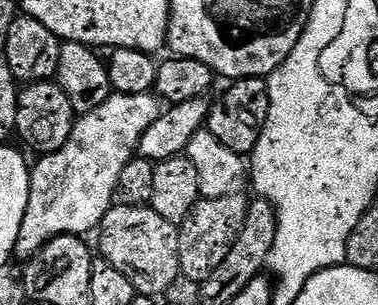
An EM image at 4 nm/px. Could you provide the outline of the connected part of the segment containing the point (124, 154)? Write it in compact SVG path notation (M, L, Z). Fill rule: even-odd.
M114 93L103 103L103 107L95 107L95 111L80 114L74 123L71 137L57 151L40 158L38 165L32 166L29 175L29 198L27 211L23 215L23 227L19 227L16 256L21 259L34 257L47 242L56 237L72 237L74 235L89 235L100 226L101 220L112 209L115 202L115 187L119 183L119 175L123 175L123 167L133 160L140 150L143 131L159 119L163 112L163 104L153 93L143 95L123 95Z

